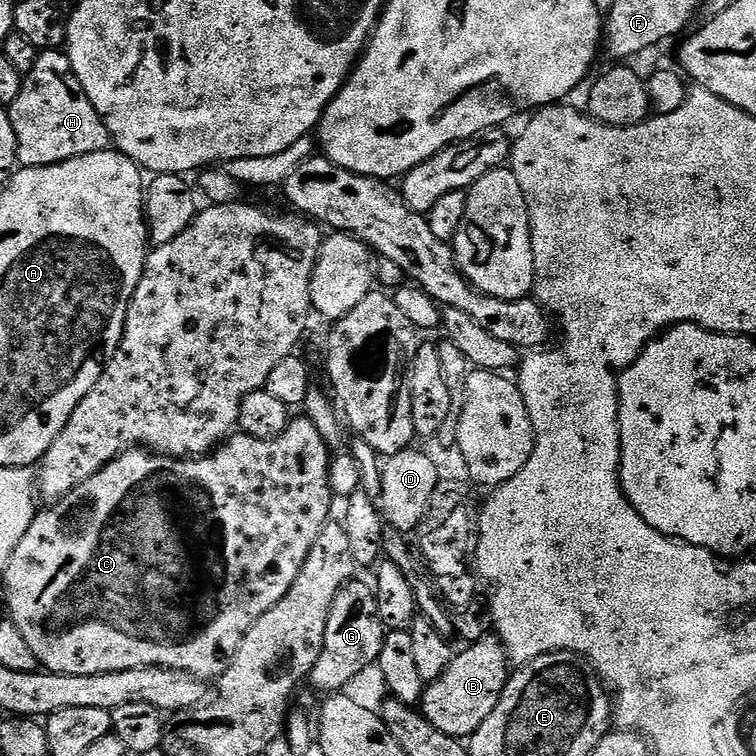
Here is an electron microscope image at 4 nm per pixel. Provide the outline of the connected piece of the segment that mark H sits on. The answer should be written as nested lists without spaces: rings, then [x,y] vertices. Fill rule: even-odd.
[[[64,50],[41,51],[40,57],[34,62],[34,70],[25,75],[22,94],[18,94],[18,98],[14,98],[14,102],[8,108],[8,117],[14,126],[16,159],[20,168],[41,168],[61,164],[86,154],[106,152],[113,147],[112,136],[106,130],[98,110],[94,110],[94,102],[86,98],[86,90],[82,90],[82,82],[78,82],[78,74],[74,74],[74,66]]]

